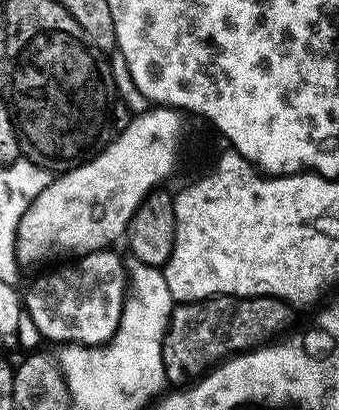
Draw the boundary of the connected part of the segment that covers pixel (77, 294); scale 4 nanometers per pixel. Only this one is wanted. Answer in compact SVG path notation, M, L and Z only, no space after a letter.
M107 248L85 254L83 258L73 259L69 264L50 268L54 270L47 269L42 272L47 274L40 275L31 284L30 291L24 294L24 310L25 313L30 314L46 342L75 346L102 346L113 336L120 324L120 316L123 308L126 307L128 297L128 266L127 263L122 263L122 258L116 251L117 249Z

